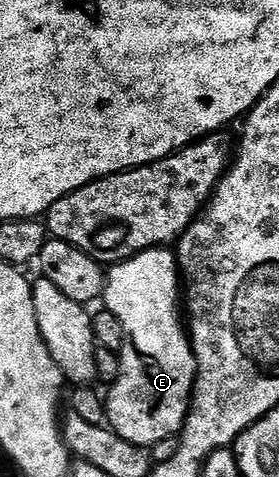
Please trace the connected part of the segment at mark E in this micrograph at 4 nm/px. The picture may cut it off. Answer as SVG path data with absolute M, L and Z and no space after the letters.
M151 249L141 251L123 263L113 264L106 276L104 307L120 317L128 340L120 352L122 364L118 379L109 384L110 396L107 394L104 399L106 418L109 426L117 435L124 437L124 441L132 441L137 447L149 449L181 432L186 424L186 414L190 411L194 379L198 375L194 346L190 343L184 315L180 310L180 272L175 252L170 249Z

